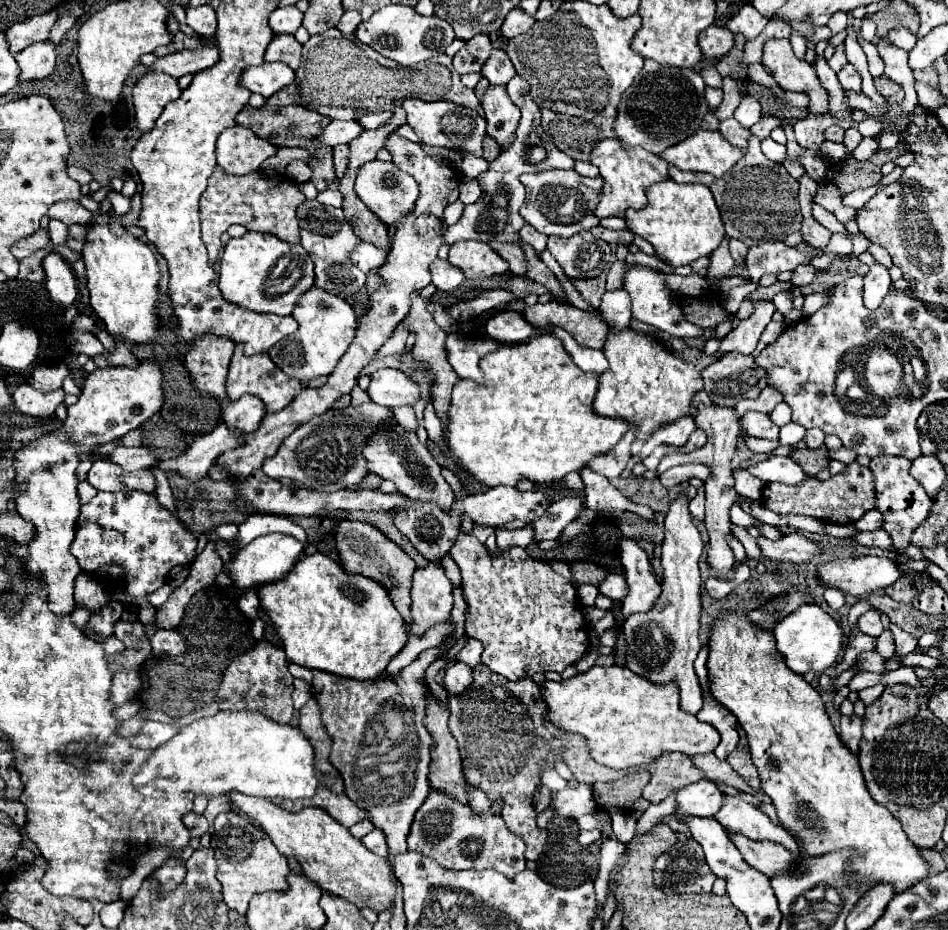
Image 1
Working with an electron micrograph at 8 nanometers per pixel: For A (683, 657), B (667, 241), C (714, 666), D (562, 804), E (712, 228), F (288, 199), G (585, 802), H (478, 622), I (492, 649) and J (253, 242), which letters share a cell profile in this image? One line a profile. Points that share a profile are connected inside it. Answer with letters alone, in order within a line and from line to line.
A
B E
C
D G
F
H I
J

